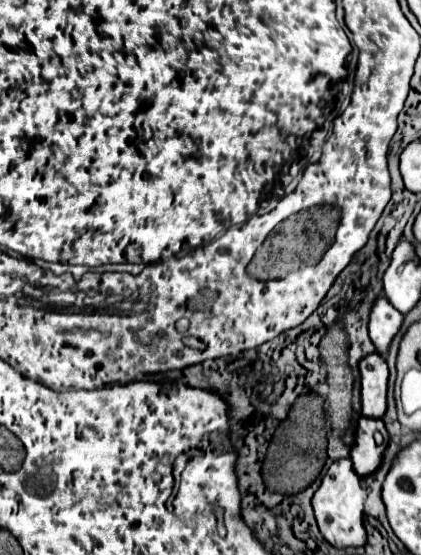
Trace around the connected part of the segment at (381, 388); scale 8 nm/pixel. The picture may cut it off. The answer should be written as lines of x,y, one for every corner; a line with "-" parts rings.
371,353
359,361
361,375
361,413
365,417
383,417
387,395
387,363
379,353

